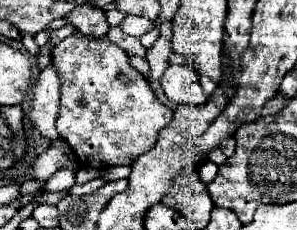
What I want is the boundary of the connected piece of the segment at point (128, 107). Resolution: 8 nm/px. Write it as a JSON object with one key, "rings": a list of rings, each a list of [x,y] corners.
{"rings":[[[70,35],[66,37],[64,41],[60,41],[54,49],[52,49],[52,61],[54,65],[58,67],[60,75],[62,75],[62,97],[60,97],[60,111],[58,111],[58,119],[56,119],[56,127],[58,127],[58,135],[72,147],[72,151],[76,153],[78,161],[82,167],[96,167],[96,169],[102,169],[102,167],[110,167],[110,165],[130,165],[138,155],[142,155],[144,151],[148,151],[150,147],[154,147],[156,139],[158,139],[158,133],[162,127],[166,127],[170,121],[172,121],[172,111],[168,107],[162,107],[162,103],[158,103],[150,83],[144,79],[144,75],[140,71],[136,71],[130,61],[128,61],[128,53],[120,47],[116,47],[114,43],[110,43],[108,39],[86,39],[86,35]]]}

